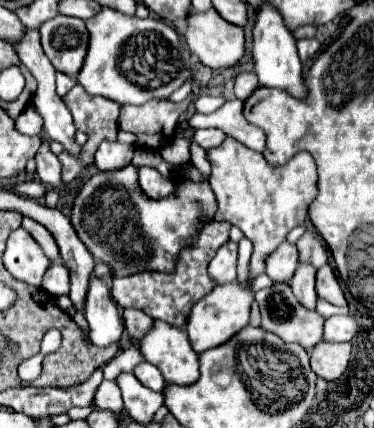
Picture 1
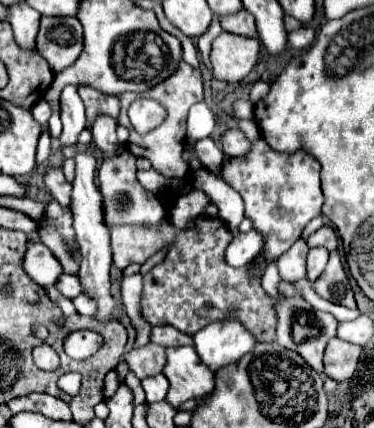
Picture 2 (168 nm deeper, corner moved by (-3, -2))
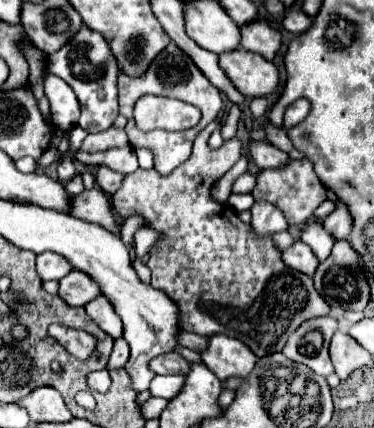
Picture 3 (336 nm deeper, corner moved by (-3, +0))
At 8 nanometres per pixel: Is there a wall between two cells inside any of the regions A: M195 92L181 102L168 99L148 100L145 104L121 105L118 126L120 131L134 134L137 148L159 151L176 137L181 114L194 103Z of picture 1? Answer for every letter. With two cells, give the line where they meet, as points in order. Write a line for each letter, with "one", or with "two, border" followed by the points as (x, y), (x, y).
A: one

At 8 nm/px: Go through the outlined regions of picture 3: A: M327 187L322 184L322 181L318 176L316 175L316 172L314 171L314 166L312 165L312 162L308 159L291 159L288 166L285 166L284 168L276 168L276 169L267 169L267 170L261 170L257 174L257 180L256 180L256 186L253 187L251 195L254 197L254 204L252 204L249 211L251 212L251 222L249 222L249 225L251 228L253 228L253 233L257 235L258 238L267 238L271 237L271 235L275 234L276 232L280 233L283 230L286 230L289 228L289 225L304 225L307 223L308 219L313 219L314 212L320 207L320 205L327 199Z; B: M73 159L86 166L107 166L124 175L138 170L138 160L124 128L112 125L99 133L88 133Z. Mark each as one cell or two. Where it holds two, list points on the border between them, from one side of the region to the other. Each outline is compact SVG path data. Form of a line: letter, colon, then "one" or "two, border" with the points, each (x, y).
A: two, border (255, 200), (266, 200), (274, 204), (283, 214), (288, 225)
B: two, border (128, 145), (114, 146), (99, 151), (80, 150)

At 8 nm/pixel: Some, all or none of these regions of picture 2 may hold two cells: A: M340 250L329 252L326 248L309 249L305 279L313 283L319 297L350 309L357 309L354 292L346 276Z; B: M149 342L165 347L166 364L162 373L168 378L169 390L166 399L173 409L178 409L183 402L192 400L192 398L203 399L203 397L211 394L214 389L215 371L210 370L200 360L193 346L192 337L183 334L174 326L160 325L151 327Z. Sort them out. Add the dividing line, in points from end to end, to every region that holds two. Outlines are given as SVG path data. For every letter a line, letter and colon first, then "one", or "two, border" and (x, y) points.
A: two, border (329, 253), (321, 274), (312, 282)
B: two, border (192, 345), (170, 345), (165, 347)

